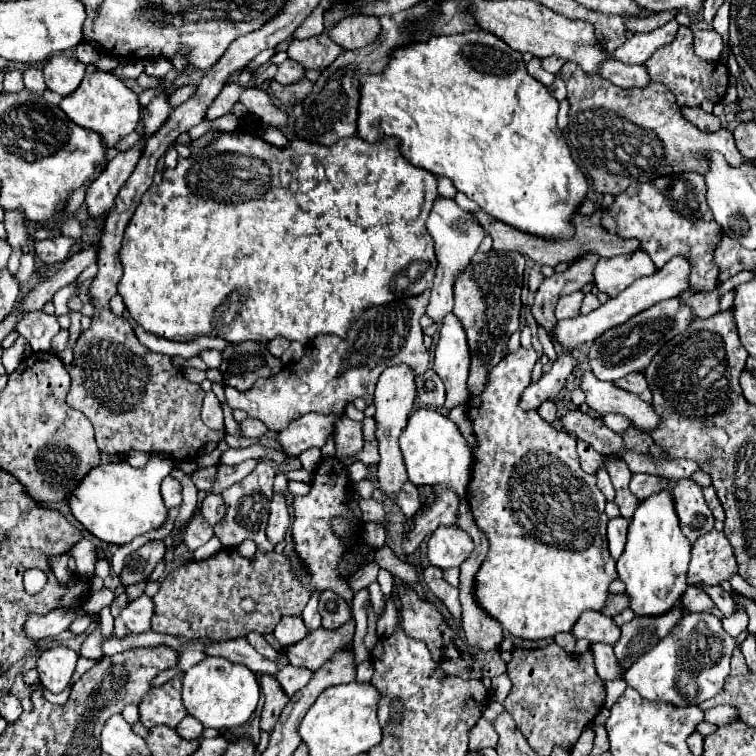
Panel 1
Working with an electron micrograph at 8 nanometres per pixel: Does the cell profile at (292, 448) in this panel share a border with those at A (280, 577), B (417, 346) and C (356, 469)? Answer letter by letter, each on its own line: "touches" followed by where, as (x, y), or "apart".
A: apart
B: touches (306, 413)
C: apart

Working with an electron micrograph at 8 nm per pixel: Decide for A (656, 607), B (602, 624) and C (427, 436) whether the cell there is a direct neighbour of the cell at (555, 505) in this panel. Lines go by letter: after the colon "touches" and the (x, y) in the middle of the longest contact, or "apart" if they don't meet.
A: touches (616, 569)
B: touches (582, 613)
C: touches (470, 472)

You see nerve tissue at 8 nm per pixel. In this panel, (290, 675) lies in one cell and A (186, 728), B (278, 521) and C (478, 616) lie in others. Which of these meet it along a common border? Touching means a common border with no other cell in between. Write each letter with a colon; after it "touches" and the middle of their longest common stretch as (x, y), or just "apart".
A: apart
B: apart
C: apart

